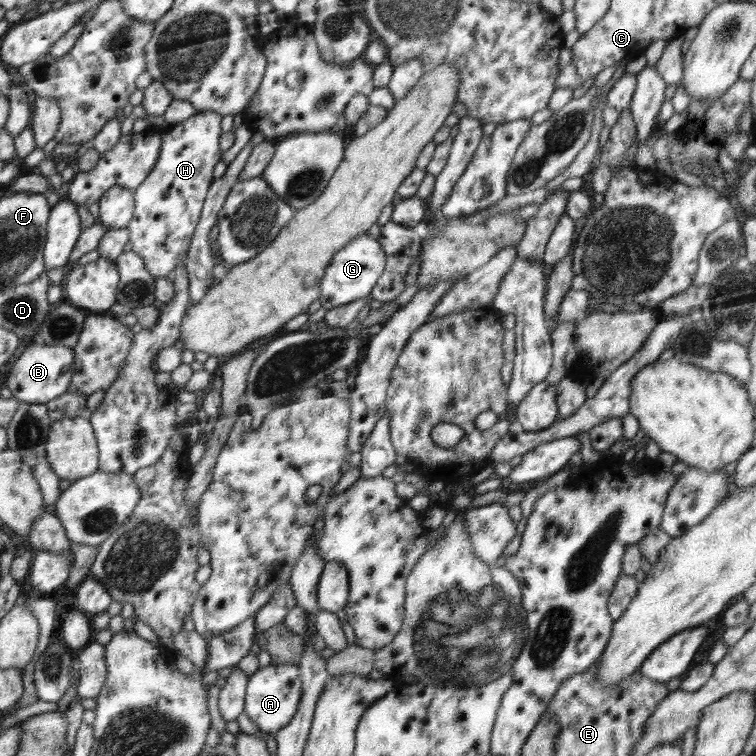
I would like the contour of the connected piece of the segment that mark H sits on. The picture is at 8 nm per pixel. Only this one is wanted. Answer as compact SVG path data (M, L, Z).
M212 111L195 112L190 118L161 130L161 149L158 160L146 180L133 191L135 203L133 217L125 227L129 230L132 251L143 257L145 267L156 278L168 277L174 268L186 264L187 250L197 227L207 191L215 180L213 168L221 160L219 140L222 136L222 115Z

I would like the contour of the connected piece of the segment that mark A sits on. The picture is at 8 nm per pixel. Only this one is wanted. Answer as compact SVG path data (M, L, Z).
M269 665L257 669L247 679L244 714L259 726L260 732L276 732L297 713L301 701L301 679L296 665Z

